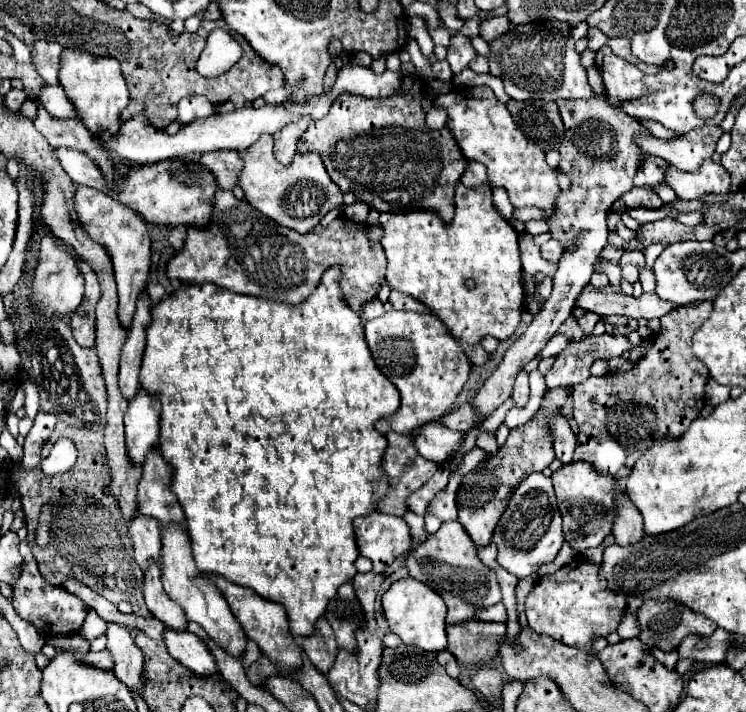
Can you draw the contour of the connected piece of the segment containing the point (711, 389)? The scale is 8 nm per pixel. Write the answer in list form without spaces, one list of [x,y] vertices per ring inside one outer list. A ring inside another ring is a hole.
[[[708,378],[708,382],[706,382],[706,402],[710,406],[718,406],[720,402],[724,402],[728,398],[730,398],[730,388],[720,386],[716,380]]]

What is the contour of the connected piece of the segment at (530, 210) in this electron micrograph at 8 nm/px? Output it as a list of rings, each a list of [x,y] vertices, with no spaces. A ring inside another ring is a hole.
[[[526,207],[521,209],[514,209],[513,217],[522,221],[527,222],[533,219],[542,219],[543,216],[539,209],[536,207]]]

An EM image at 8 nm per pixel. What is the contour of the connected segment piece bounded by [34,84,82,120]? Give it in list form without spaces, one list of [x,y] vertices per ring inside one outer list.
[[[60,84],[56,86],[42,86],[40,94],[34,100],[40,108],[44,108],[52,118],[72,118],[72,120],[82,120],[76,114],[76,108],[72,106],[72,102],[66,98],[64,88]]]

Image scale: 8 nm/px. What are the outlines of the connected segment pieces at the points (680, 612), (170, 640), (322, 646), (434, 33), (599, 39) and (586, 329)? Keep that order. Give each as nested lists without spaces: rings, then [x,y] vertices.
[[[644,600],[644,604],[638,608],[636,612],[636,620],[640,626],[640,634],[638,640],[646,642],[646,646],[650,648],[660,648],[662,652],[672,652],[680,646],[680,642],[688,636],[688,634],[696,634],[696,636],[710,636],[714,634],[714,630],[718,628],[714,622],[710,622],[708,618],[704,618],[702,614],[694,614],[692,610],[688,610],[686,606],[680,606],[678,602],[672,600]]]
[[[166,628],[164,642],[168,646],[168,652],[194,674],[218,674],[216,658],[212,656],[204,640],[200,640],[196,634]]]
[[[320,618],[316,622],[316,634],[302,638],[302,648],[304,648],[306,656],[310,658],[310,662],[322,674],[328,674],[330,666],[334,664],[338,646],[336,646],[336,638],[332,634],[332,628],[328,626],[328,622],[324,618]]]
[[[440,26],[440,28],[436,28],[436,30],[428,28],[428,34],[430,34],[430,38],[434,40],[434,44],[442,44],[442,46],[448,46],[448,44],[450,44],[450,32],[448,32],[444,26]]]
[[[588,28],[588,50],[600,50],[604,44],[606,44],[606,36],[600,32],[600,30],[596,30],[596,28]]]
[[[587,312],[584,317],[576,318],[576,321],[582,328],[583,332],[586,335],[592,334],[592,331],[599,319],[597,314]]]

